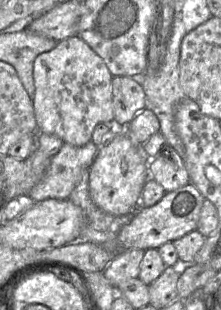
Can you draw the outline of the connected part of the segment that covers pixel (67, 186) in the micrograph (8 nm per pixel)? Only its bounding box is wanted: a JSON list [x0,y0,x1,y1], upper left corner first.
[29,140,99,202]

